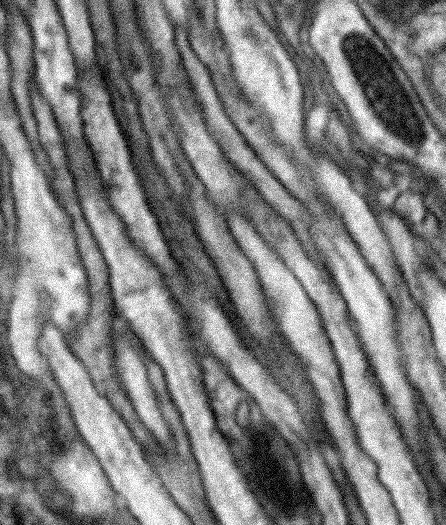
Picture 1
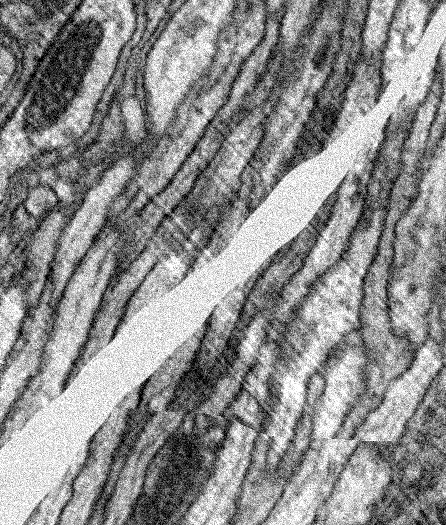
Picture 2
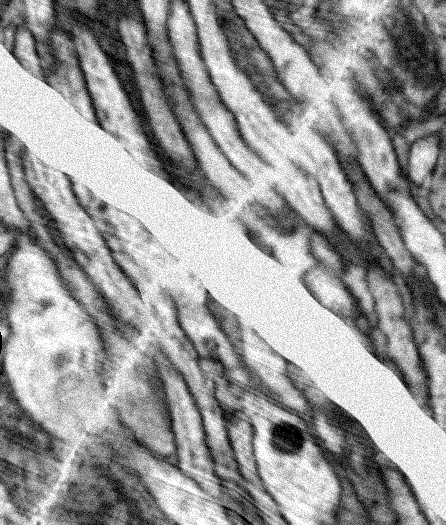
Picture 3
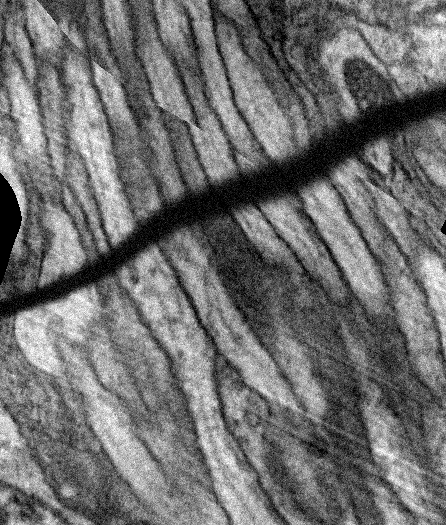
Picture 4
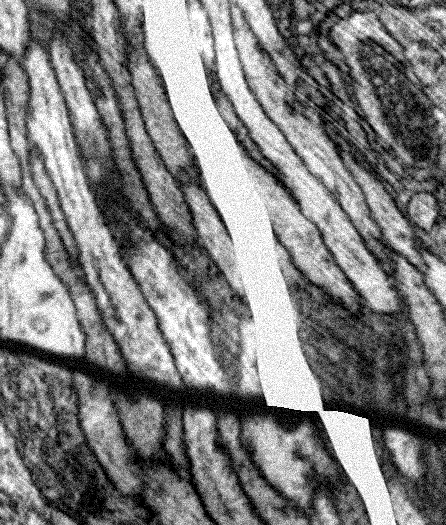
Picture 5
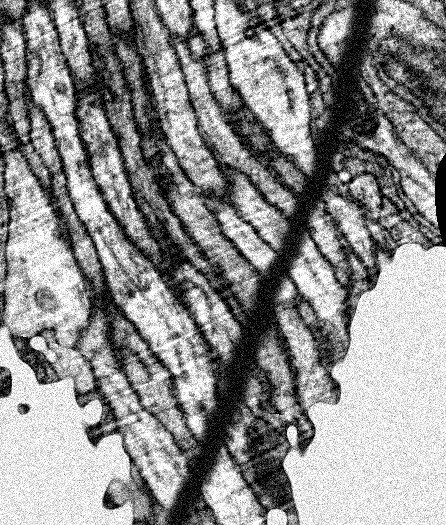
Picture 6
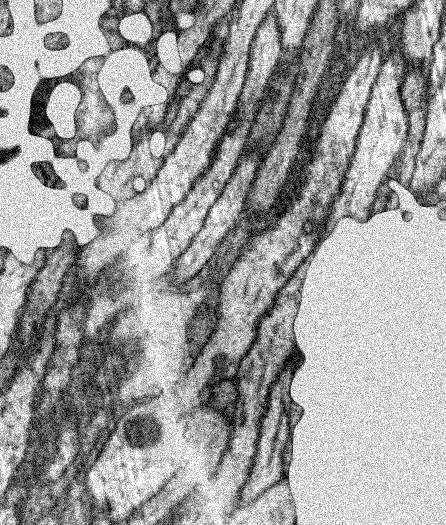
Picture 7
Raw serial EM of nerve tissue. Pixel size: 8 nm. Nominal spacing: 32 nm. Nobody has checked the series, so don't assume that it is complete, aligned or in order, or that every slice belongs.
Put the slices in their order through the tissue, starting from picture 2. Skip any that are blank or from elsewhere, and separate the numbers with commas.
2, 1, 6, 4, 5, 7, 3

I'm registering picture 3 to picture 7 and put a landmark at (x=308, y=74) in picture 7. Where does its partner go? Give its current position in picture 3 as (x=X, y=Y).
(x=139, y=47)

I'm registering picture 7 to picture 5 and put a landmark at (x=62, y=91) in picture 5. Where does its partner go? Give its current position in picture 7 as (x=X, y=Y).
(x=370, y=87)

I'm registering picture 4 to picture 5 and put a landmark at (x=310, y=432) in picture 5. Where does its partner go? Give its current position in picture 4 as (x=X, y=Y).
(x=337, y=459)

